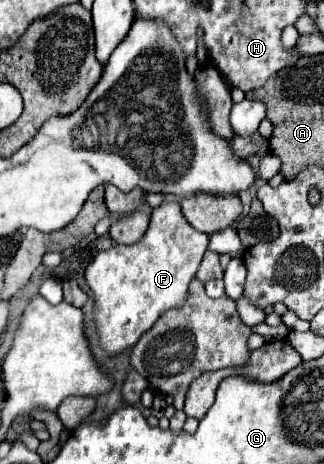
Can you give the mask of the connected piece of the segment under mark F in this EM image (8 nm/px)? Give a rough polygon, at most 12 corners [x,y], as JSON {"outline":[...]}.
{"outline":[[180,203],[86,267],[106,355],[184,305],[208,235]]}

